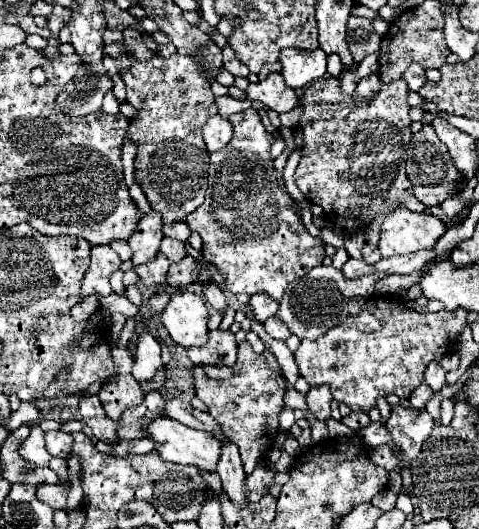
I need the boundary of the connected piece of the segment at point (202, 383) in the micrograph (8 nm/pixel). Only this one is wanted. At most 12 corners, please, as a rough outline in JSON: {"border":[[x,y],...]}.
{"border":[[239,345],[235,377],[195,367],[195,393],[245,473],[269,463],[287,381]]}

